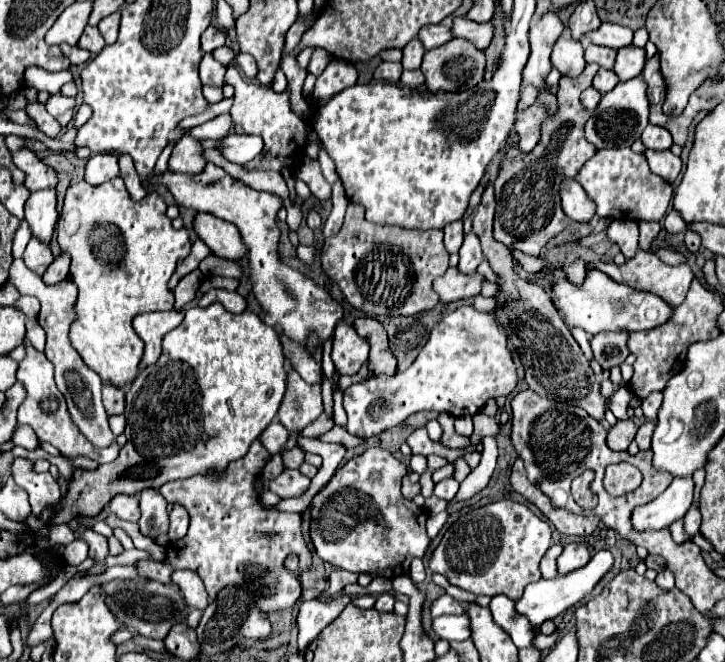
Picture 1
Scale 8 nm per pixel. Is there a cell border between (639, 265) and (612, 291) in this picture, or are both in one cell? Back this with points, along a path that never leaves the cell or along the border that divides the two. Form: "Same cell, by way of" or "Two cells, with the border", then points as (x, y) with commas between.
Two cells, with the border (593, 266), (603, 270), (603, 273), (606, 273), (613, 281), (624, 283), (629, 285), (629, 287), (633, 287), (633, 289), (650, 291), (662, 299)

